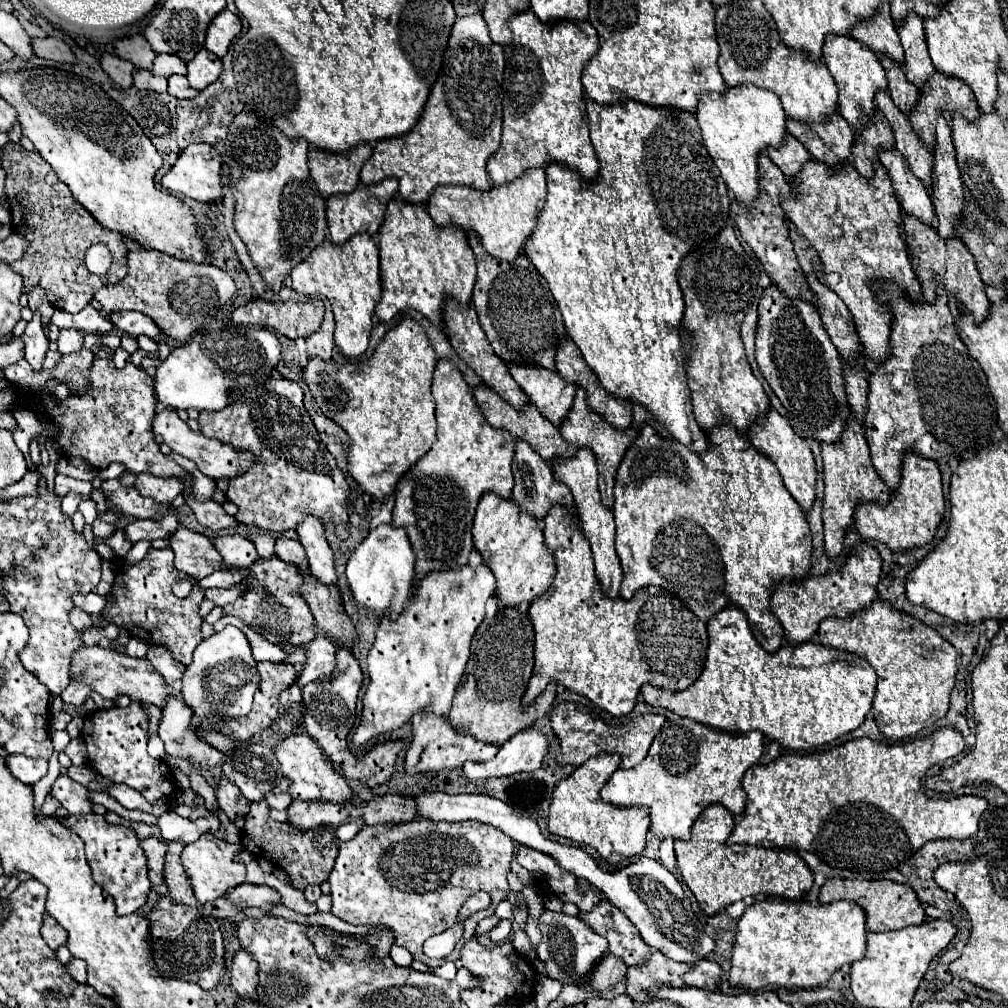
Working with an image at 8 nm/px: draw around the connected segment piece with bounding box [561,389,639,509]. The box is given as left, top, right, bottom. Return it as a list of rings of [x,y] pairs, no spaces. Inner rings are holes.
[[[577,389],[577,395],[575,395],[575,401],[573,401],[573,407],[567,415],[567,419],[563,421],[561,425],[561,435],[567,443],[573,443],[575,447],[583,449],[591,449],[597,457],[597,471],[599,471],[599,491],[601,491],[601,503],[605,507],[613,507],[613,485],[615,485],[615,475],[617,475],[617,469],[619,469],[619,463],[623,461],[623,453],[627,453],[627,449],[633,445],[633,441],[637,439],[637,431],[631,427],[627,431],[613,431],[611,425],[607,425],[607,421],[603,421],[597,413],[593,413],[589,407],[587,407],[587,401],[585,401],[585,391],[583,389]]]

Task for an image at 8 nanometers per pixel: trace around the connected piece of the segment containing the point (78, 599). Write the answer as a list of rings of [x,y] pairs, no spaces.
[[[75,593],[73,595],[73,605],[83,609],[85,613],[101,613],[105,609],[105,597],[97,593]]]

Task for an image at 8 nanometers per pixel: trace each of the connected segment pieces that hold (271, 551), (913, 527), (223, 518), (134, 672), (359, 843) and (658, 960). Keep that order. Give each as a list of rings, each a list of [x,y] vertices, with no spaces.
[[[261,531],[253,537],[253,543],[255,543],[255,549],[259,555],[263,557],[273,557],[275,555],[275,537],[273,535],[267,535],[267,531]]]
[[[907,453],[903,457],[901,485],[891,495],[889,505],[879,507],[877,503],[861,503],[855,511],[855,529],[865,541],[879,541],[879,543],[887,545],[891,551],[909,551],[909,549],[923,547],[933,541],[933,537],[943,521],[943,515],[945,515],[945,497],[943,497],[943,489],[941,489],[941,471],[939,471],[937,463],[933,463],[931,459],[923,459],[915,453]]]
[[[191,489],[185,495],[185,503],[193,509],[197,521],[201,525],[213,529],[213,531],[219,531],[219,529],[227,529],[227,527],[235,527],[237,525],[235,517],[227,515],[221,505],[217,505],[215,501],[197,501],[195,495],[191,493]]]
[[[85,645],[83,649],[75,651],[69,667],[69,677],[71,683],[61,693],[61,699],[63,703],[73,703],[77,707],[83,705],[91,693],[99,693],[105,699],[117,699],[119,695],[127,695],[133,701],[147,701],[157,707],[163,707],[165,697],[169,695],[167,683],[147,659],[133,659],[129,655],[121,655],[99,645]]]
[[[421,819],[405,825],[363,825],[363,829],[351,841],[339,843],[339,855],[329,875],[333,897],[331,913],[351,925],[387,925],[395,933],[397,945],[405,947],[417,961],[429,967],[439,967],[445,963],[445,959],[435,961],[425,957],[423,953],[425,939],[449,929],[455,923],[457,911],[467,901],[467,897],[471,897],[475,891],[487,891],[491,895],[491,905],[489,909],[477,913],[477,919],[465,921],[465,933],[451,953],[451,961],[457,961],[463,943],[471,939],[479,919],[493,915],[495,907],[509,897],[507,875],[513,859],[513,849],[515,843],[511,837],[507,837],[497,827],[479,821],[447,823]]]
[[[655,951],[643,967],[629,967],[625,981],[627,995],[635,1003],[643,1003],[645,999],[649,999],[649,991],[653,987],[683,987],[685,983],[681,981],[681,975],[689,969],[691,965],[675,963],[667,959],[663,953]]]

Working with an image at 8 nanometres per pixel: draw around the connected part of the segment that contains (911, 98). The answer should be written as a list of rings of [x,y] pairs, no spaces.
[[[879,57],[885,73],[887,73],[887,81],[889,81],[889,95],[893,97],[893,103],[907,115],[907,111],[911,111],[911,107],[915,107],[915,99],[919,99],[919,89],[915,89],[907,77],[905,71],[899,63],[893,63],[889,57]]]

